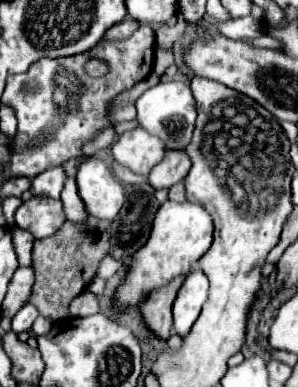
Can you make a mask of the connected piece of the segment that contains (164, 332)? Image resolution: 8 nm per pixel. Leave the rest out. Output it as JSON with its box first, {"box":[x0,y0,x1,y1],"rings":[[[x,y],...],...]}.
{"box":[140,274,186,340],"rings":[[[182,274],[174,280],[170,280],[166,286],[152,290],[152,294],[140,306],[148,328],[164,340],[170,336],[170,330],[172,330],[172,304],[174,304],[176,292],[180,290],[184,278],[186,276]]]}

